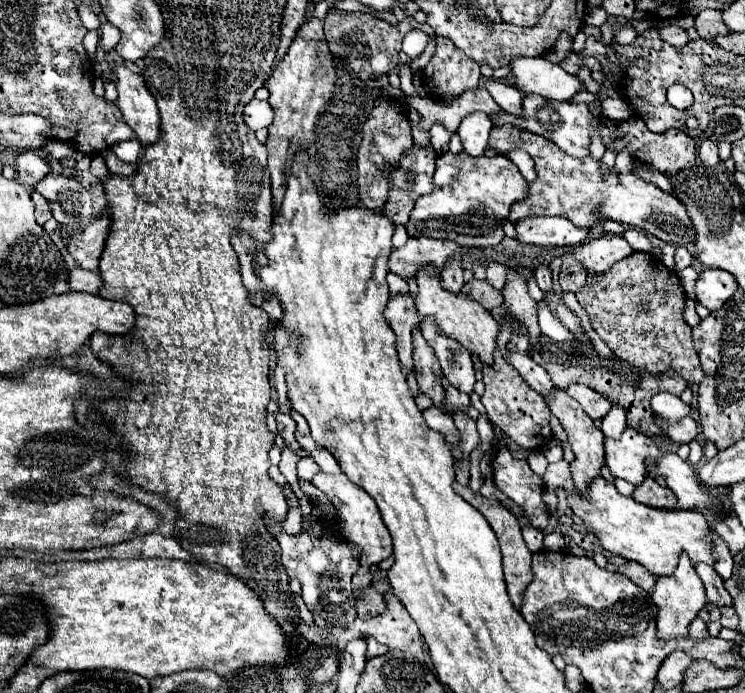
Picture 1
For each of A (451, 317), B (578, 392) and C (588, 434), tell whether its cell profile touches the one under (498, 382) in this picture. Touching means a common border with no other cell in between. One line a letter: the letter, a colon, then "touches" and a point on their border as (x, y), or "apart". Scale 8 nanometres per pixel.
A: touches (493, 360)
B: apart
C: touches (548, 406)

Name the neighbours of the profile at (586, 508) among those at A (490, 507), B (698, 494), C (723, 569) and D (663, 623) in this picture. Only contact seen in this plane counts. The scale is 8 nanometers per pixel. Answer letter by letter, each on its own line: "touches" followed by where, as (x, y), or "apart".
A: apart
B: touches (688, 509)
C: touches (712, 548)
D: touches (677, 564)

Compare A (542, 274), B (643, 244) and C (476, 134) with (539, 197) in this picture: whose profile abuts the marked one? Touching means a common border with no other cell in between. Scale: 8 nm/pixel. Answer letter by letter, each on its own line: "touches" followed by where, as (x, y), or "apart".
A: apart
B: touches (637, 228)
C: touches (489, 135)

